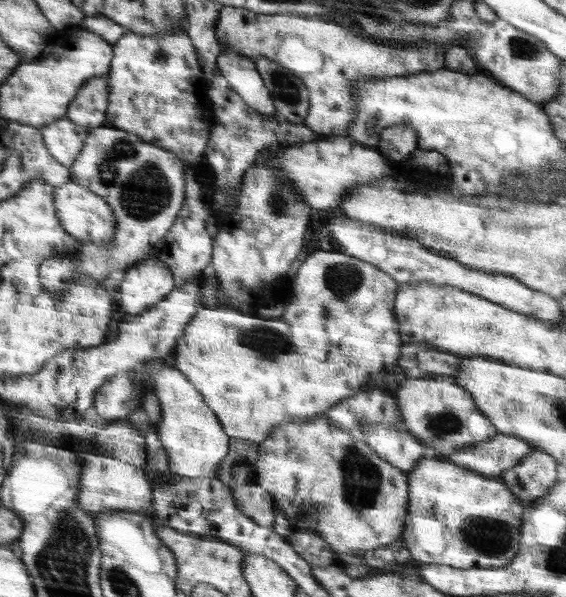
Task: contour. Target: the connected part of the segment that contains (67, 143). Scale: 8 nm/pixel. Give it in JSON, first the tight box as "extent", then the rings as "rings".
{"extent":[42,117,89,167],"rings":[[[63,117],[46,125],[42,132],[53,157],[70,167],[83,149],[89,130]]]}

